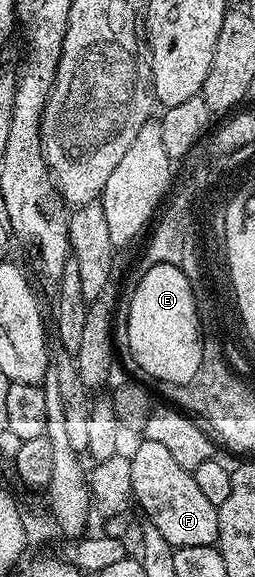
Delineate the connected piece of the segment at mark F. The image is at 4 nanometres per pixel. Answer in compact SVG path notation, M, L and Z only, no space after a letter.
M141 439L134 452L130 454L132 496L144 508L148 522L174 548L184 548L196 545L215 545L218 536L218 512L203 496L192 476L184 467L180 466L170 450L158 442Z

